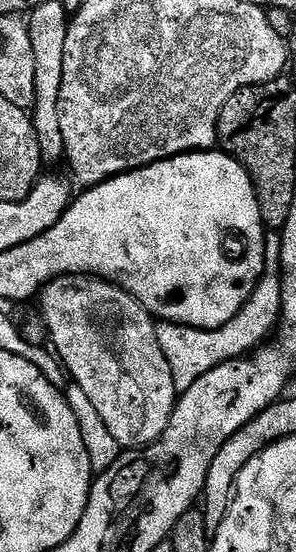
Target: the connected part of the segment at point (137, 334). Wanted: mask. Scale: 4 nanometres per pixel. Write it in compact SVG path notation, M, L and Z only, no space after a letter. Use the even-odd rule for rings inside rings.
M61 276L42 289L41 300L40 311L50 331L49 343L53 351L71 381L79 384L84 394L92 398L92 406L100 410L100 418L104 418L104 426L112 430L112 438L116 438L126 450L155 444L169 426L180 395L179 381L172 366L168 366L168 358L164 358L164 350L160 350L156 338L155 317L123 288L92 276Z

